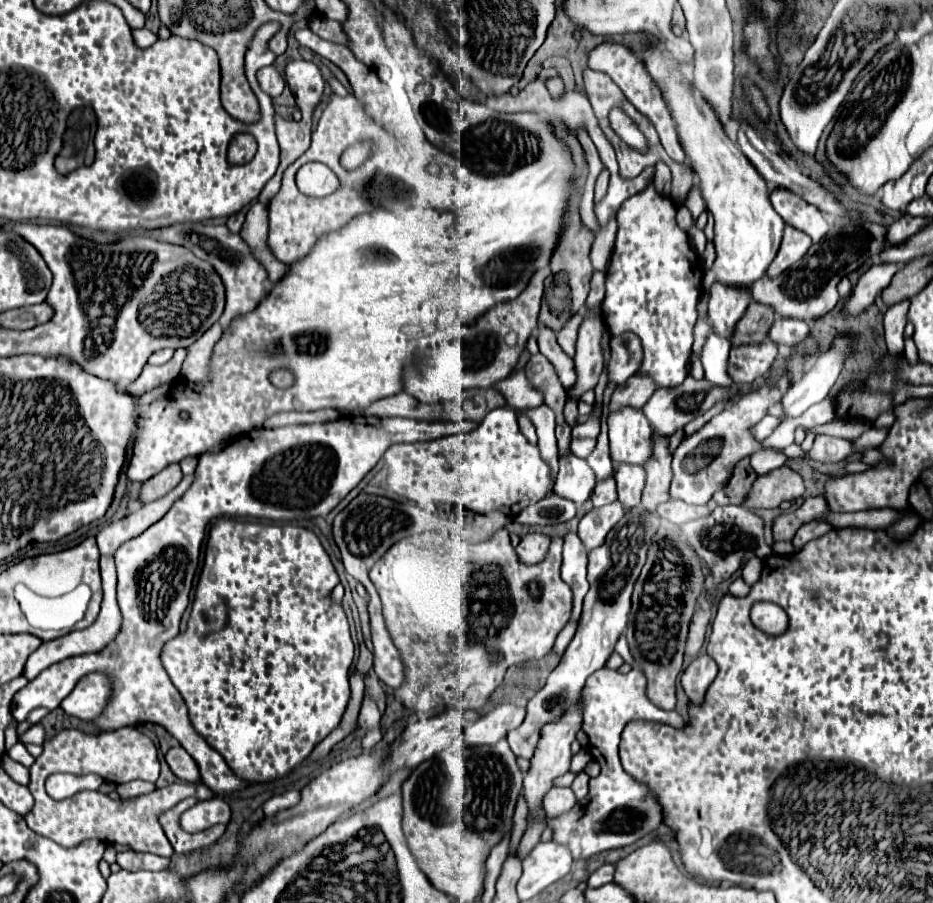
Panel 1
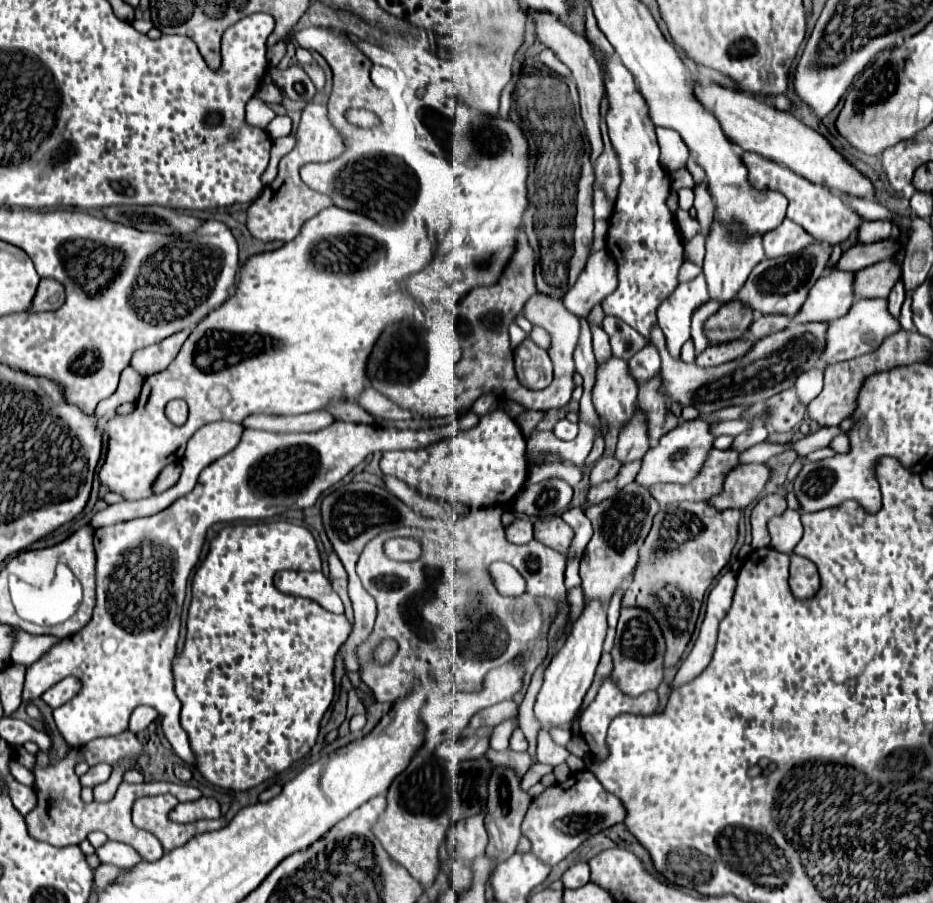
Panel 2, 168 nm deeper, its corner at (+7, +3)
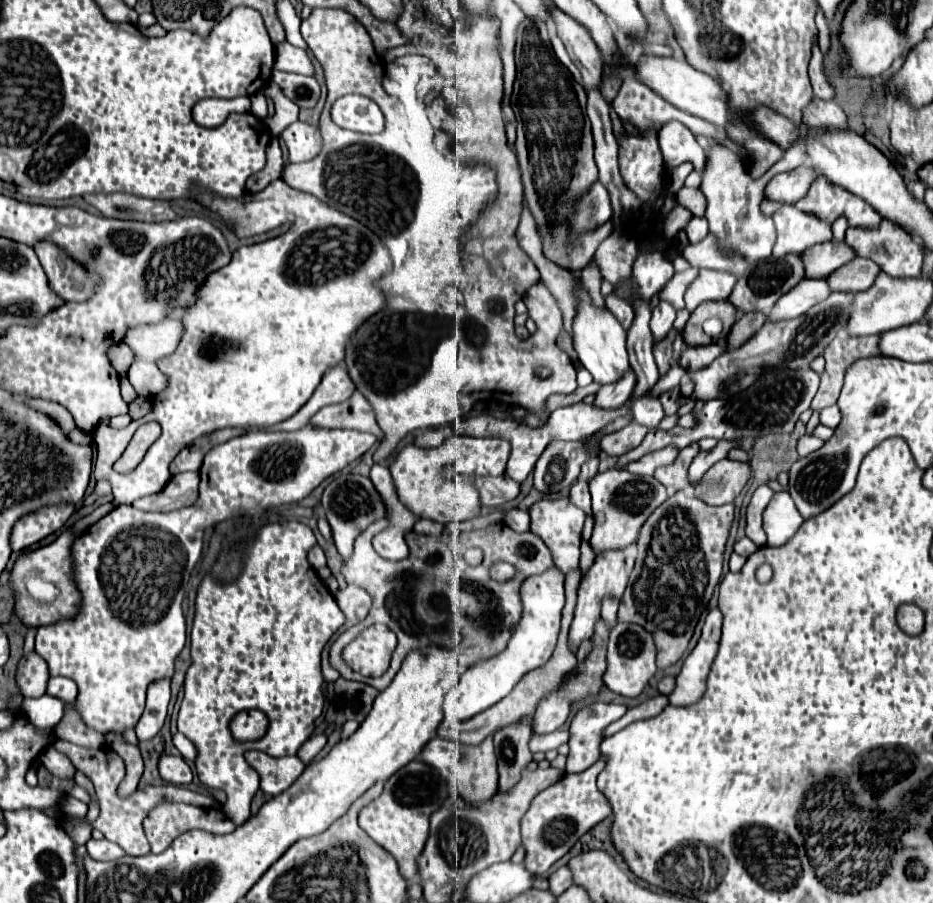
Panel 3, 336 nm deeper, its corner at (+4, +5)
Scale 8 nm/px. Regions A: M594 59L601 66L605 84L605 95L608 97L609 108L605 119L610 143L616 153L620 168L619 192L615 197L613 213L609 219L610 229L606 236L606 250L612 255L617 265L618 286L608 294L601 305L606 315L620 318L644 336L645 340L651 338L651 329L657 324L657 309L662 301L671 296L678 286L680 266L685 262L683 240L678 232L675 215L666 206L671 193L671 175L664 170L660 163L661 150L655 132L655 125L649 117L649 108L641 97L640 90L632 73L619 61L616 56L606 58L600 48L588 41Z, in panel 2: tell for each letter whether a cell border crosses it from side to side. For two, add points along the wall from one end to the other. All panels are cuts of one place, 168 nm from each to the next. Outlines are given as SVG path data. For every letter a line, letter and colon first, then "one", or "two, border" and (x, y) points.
A: one

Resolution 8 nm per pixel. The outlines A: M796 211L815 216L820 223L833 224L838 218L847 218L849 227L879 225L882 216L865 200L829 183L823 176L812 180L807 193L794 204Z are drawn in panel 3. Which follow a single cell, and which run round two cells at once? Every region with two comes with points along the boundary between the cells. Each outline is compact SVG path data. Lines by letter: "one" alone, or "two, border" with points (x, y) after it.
A: one

